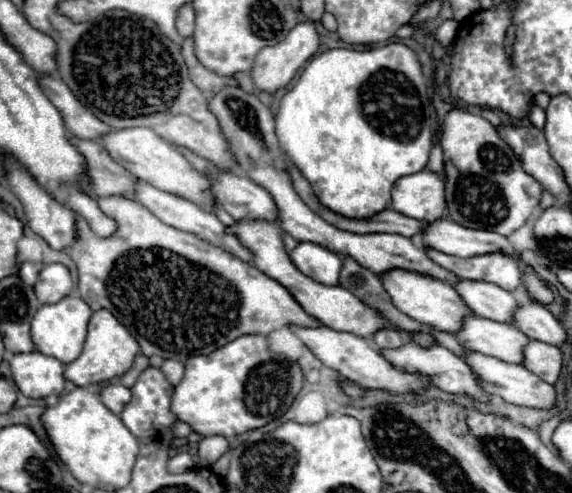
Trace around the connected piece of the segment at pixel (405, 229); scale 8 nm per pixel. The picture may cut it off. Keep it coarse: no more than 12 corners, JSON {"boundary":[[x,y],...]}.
{"boundary":[[292,165],[296,191],[328,223],[356,233],[414,237],[422,221],[382,209],[368,219],[348,219],[326,209]]}

